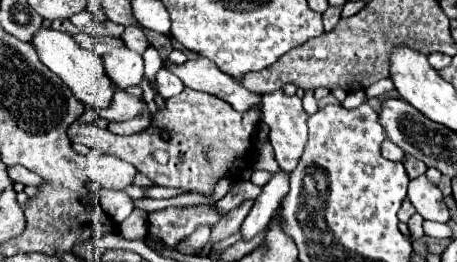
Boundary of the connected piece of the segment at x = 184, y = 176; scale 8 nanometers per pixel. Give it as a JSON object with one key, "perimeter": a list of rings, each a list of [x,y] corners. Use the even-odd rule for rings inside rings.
{"perimeter":[[[185,88],[177,96],[165,100],[165,106],[153,114],[151,126],[143,132],[117,136],[97,124],[81,126],[75,122],[69,126],[69,138],[71,142],[81,142],[89,148],[99,148],[105,154],[131,162],[157,186],[199,192],[211,198],[221,178],[227,174],[235,176],[253,164],[253,132],[259,120],[261,110],[237,114],[237,110],[233,110],[225,100]],[[161,132],[167,132],[169,140],[163,140]]]}

